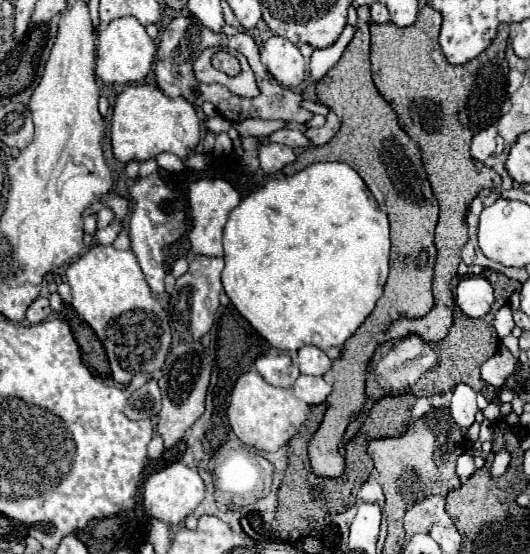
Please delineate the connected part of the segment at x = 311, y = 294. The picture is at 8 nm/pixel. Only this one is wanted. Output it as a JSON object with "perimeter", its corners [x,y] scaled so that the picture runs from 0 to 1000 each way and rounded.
{"perimeter":[[[600,292],[581,298],[577,305],[562,309],[558,316],[532,319],[532,323],[509,323],[494,341],[472,348],[464,359],[453,363],[445,377],[438,377],[426,413],[423,413],[423,489],[419,489],[419,514],[426,532],[434,536],[438,551],[453,561],[453,569],[521,630],[521,639],[547,641],[551,655],[562,662],[562,673],[574,677],[611,677],[626,652],[611,637],[619,626],[645,626],[649,616],[687,583],[687,576],[702,565],[713,536],[721,532],[734,496],[736,469],[736,406],[730,386],[717,377],[698,341],[687,334],[683,319],[653,294]]]}

